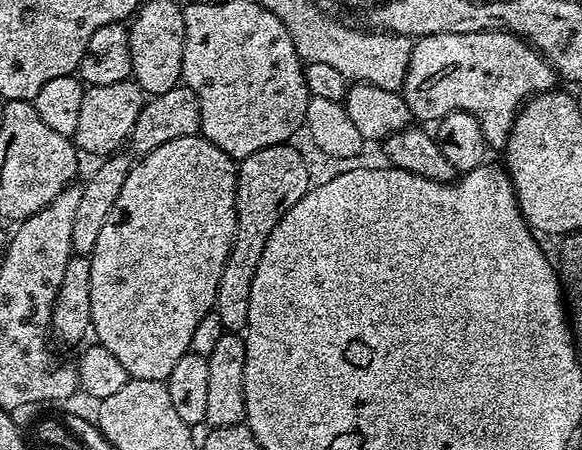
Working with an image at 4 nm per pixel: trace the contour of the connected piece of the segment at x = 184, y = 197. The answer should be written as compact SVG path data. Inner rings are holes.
M202 134L189 137L177 137L177 141L165 141L157 149L153 149L148 155L142 156L132 166L125 177L125 185L121 185L121 194L113 205L113 213L109 213L105 226L101 228L101 234L97 236L97 245L93 245L90 253L91 272L89 273L89 309L91 310L91 331L97 343L104 346L109 353L121 361L130 378L144 379L145 381L166 381L169 373L177 366L177 361L185 357L191 349L193 332L201 317L211 312L215 305L217 289L221 285L221 273L225 269L225 261L231 252L231 246L235 240L235 180L237 178L236 160L230 159L225 152L217 149Z

